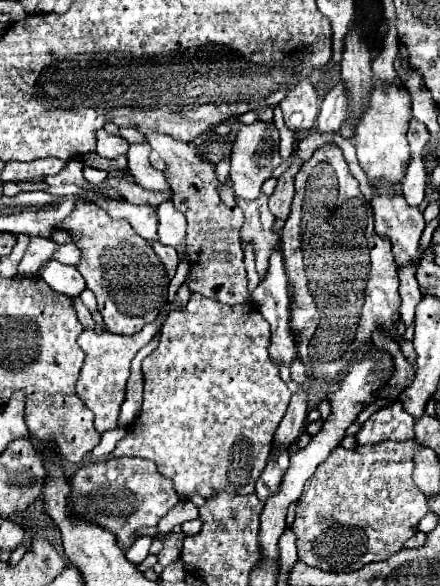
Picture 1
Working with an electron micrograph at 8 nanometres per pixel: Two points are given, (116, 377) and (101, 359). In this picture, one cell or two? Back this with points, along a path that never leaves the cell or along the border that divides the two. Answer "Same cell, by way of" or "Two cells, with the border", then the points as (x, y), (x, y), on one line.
Same cell, by way of (107, 370)

